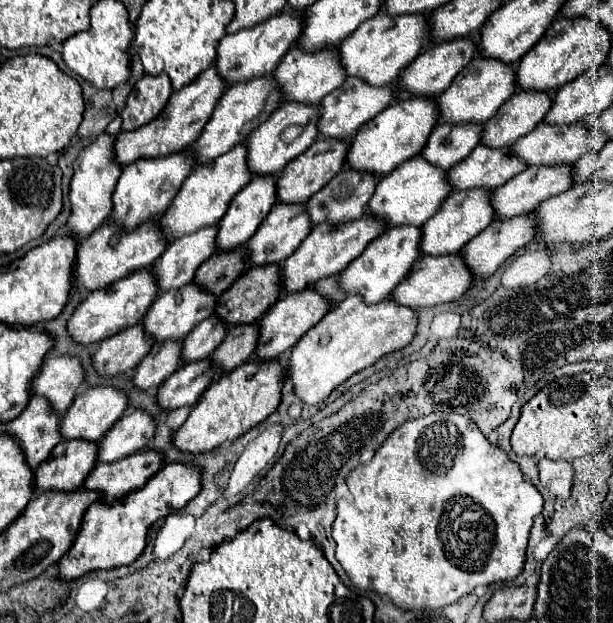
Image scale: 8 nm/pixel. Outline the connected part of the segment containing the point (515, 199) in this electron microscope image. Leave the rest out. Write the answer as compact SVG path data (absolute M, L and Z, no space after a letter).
M526 168L512 180L508 180L502 188L496 188L490 194L490 202L494 208L494 220L510 220L522 214L534 212L542 200L548 200L550 196L556 196L560 192L566 192L570 188L570 168Z

